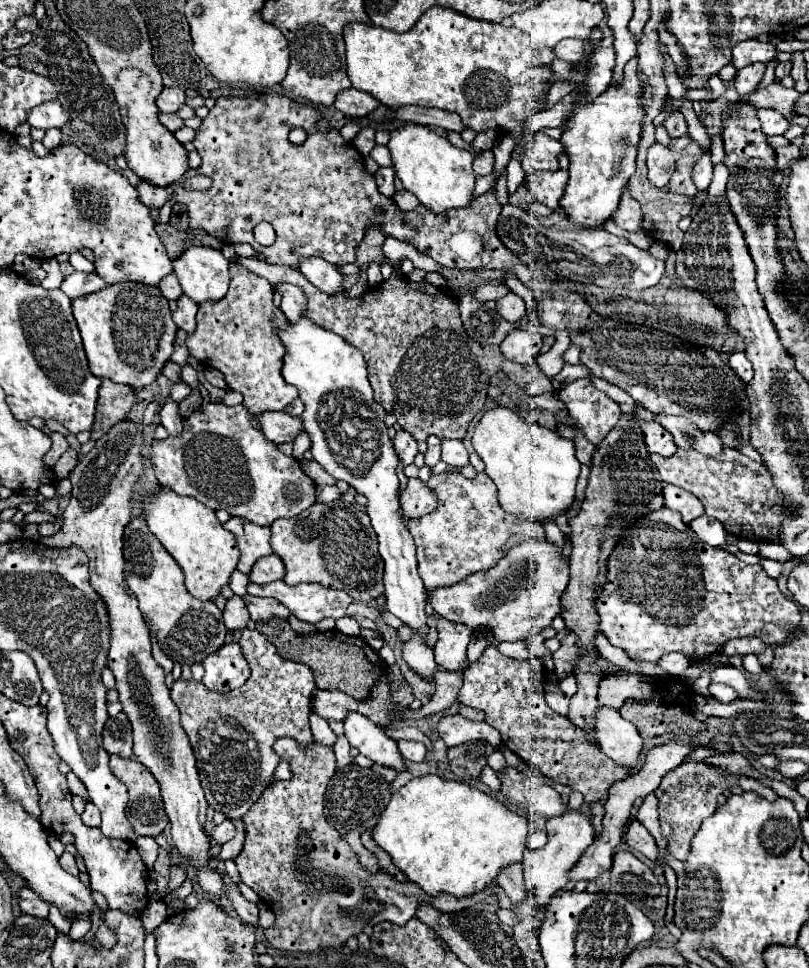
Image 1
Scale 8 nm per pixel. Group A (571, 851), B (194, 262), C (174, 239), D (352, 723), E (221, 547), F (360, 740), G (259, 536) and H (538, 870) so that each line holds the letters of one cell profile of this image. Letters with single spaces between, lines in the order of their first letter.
A H
B
C
D F
E
G

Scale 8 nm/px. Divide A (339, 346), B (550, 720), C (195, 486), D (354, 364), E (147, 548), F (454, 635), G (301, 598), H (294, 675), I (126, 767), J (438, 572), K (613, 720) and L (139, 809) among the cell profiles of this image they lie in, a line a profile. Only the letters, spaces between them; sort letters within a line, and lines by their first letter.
A D
B
C
E
F
G
H
I L
J
K

